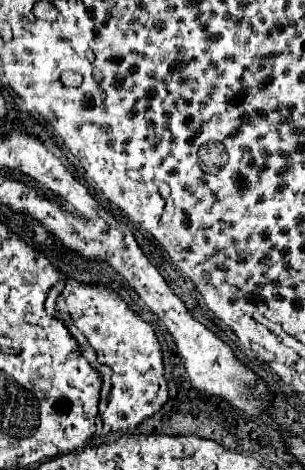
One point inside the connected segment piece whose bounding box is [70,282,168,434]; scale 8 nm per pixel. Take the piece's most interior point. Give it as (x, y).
(122, 340)

